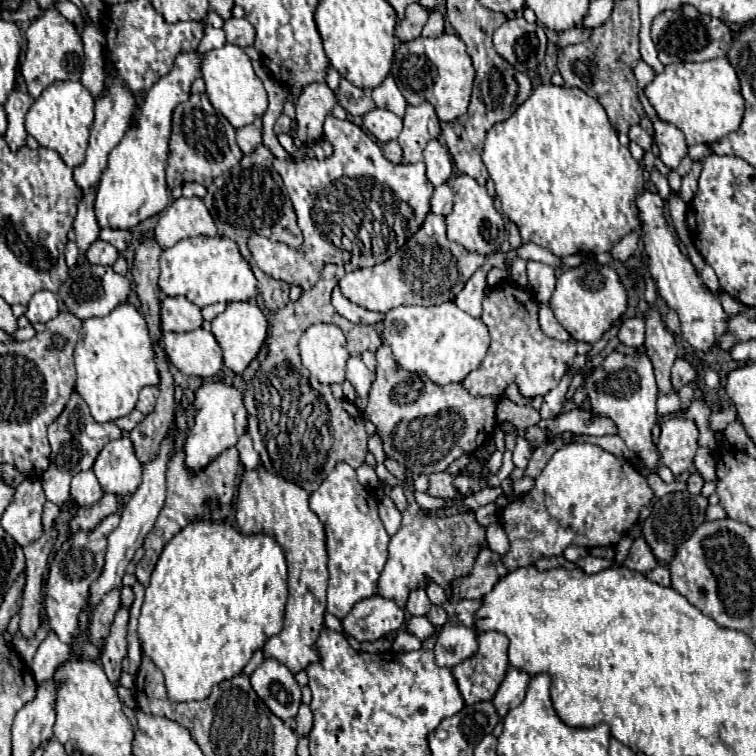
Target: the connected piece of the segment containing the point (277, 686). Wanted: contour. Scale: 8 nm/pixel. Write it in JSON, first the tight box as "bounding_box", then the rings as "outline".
{"bounding_box":[250,658,302,720],"outline":[[[272,658],[264,660],[262,666],[258,666],[250,676],[250,684],[272,714],[282,720],[296,716],[302,704],[302,694],[298,682],[284,664]]]}

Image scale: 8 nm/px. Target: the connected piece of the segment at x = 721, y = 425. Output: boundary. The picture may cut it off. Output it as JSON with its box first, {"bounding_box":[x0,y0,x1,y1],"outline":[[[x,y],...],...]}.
{"bounding_box":[710,405,737,432],"outline":[[[734,405],[722,408],[720,411],[713,413],[710,418],[710,427],[715,432],[723,432],[729,423],[737,417]]]}

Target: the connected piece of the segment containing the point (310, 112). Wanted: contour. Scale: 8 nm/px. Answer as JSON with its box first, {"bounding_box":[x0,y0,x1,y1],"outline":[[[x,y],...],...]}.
{"bounding_box":[296,84,336,142],"outline":[[[308,84],[298,102],[296,102],[296,122],[298,122],[298,140],[314,142],[322,138],[324,118],[330,116],[336,106],[336,96],[328,84]]]}

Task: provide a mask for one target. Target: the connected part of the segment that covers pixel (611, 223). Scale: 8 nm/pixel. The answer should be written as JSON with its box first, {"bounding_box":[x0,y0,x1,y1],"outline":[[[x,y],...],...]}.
{"bounding_box":[482,84,644,256],"outline":[[[542,84],[538,86],[530,98],[506,120],[496,124],[488,134],[486,134],[486,142],[484,142],[484,150],[482,150],[482,162],[488,168],[490,178],[494,180],[496,186],[496,194],[502,200],[502,212],[516,222],[522,240],[524,242],[534,242],[550,252],[554,252],[556,256],[574,256],[574,254],[602,254],[602,252],[610,252],[612,246],[616,242],[620,242],[624,236],[628,236],[634,228],[640,226],[640,222],[636,222],[636,206],[632,206],[632,202],[636,202],[636,194],[640,194],[640,186],[644,186],[644,178],[642,178],[642,168],[638,166],[638,162],[632,158],[630,150],[624,148],[618,142],[618,132],[614,130],[614,126],[610,124],[604,106],[600,106],[600,102],[592,96],[588,96],[584,90],[580,88],[566,88],[566,86],[554,86],[554,84]]]}

